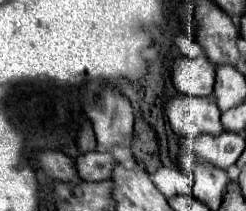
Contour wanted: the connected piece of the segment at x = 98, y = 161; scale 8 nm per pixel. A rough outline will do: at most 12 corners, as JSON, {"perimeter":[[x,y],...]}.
{"perimeter":[[94,150],[76,160],[80,178],[110,178],[118,160]]}

